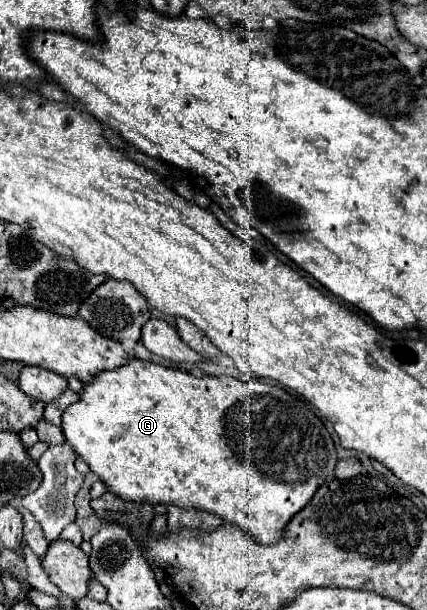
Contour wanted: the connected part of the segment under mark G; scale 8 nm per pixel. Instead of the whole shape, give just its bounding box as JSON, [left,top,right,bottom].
[62,358,338,544]

